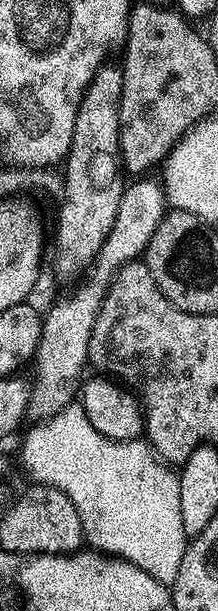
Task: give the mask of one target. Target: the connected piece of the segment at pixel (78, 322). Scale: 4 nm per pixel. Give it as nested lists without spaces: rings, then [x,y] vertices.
[[[142,178],[139,184],[130,184],[120,198],[119,212],[115,224],[103,242],[97,259],[89,273],[90,281],[75,290],[74,296],[66,296],[58,300],[50,309],[45,309],[42,318],[42,337],[38,343],[38,385],[35,383],[30,392],[31,417],[49,418],[55,412],[64,410],[75,403],[80,392],[78,375],[82,367],[87,367],[88,342],[92,338],[94,315],[100,310],[102,300],[106,297],[108,285],[114,279],[115,273],[125,264],[137,261],[143,255],[156,228],[160,226],[162,217],[168,211],[166,193],[157,179]]]

